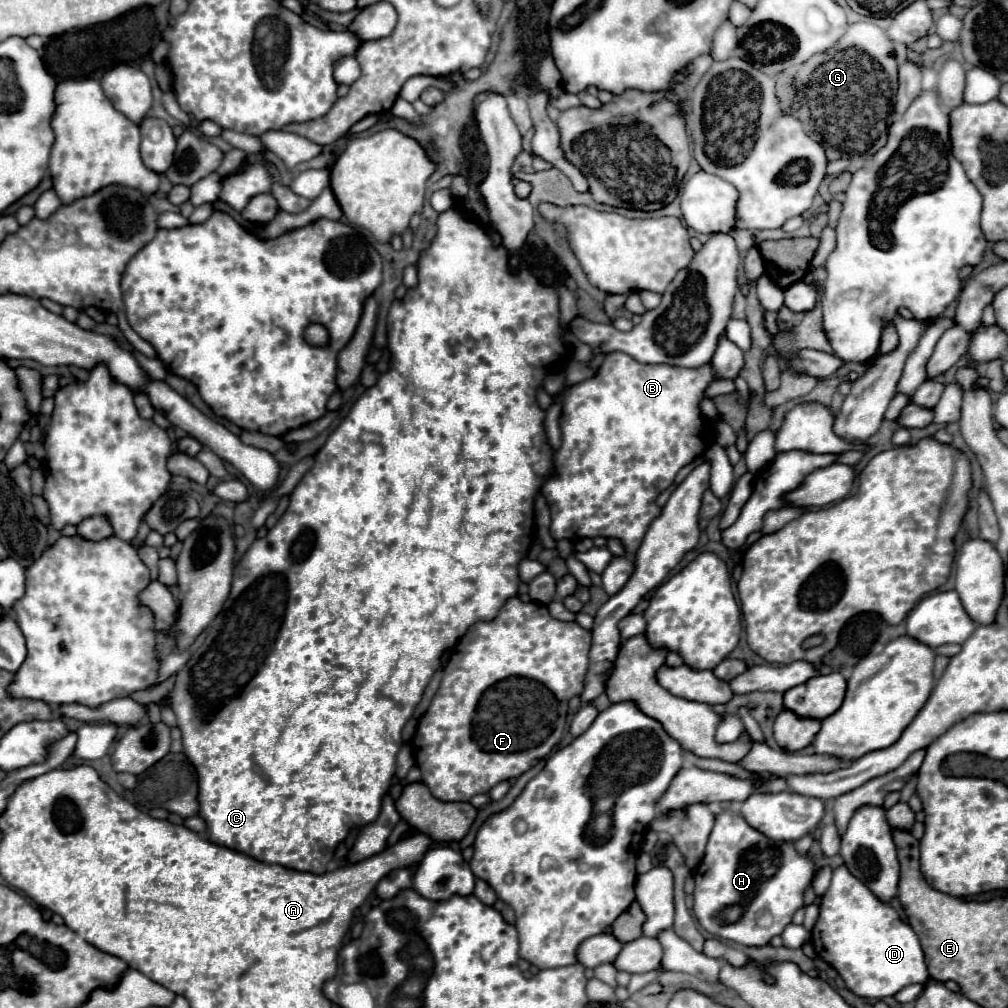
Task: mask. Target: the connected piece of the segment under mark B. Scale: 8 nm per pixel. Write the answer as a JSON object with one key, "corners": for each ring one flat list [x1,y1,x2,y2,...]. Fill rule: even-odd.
{"corners":[[607,354,597,376,569,388,563,398,559,416,561,446,553,454,553,472,541,486,551,512,551,536,555,540,569,538,621,538,629,554,641,546,649,524,661,514,655,498,673,484,677,472,699,456,711,442,711,428,703,424,699,400,703,390,713,382,709,364,701,368,681,368,667,364,641,364,629,354],[669,454,675,458,669,460]]}

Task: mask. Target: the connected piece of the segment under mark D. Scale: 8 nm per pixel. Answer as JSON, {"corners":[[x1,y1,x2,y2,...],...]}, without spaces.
{"corners":[[845,866,833,870,831,886,821,898,819,920,811,930,811,944,817,956,843,976,847,988,863,998,895,996,909,984,925,984,929,980,923,950,913,928,863,882,857,882]]}

